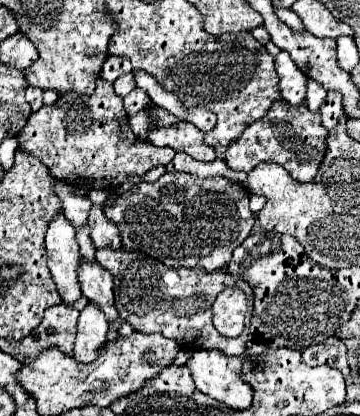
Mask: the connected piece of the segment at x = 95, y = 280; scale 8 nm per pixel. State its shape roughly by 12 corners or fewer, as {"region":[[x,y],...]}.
{"region":[[80,258],[82,294],[112,322],[112,274],[96,260]]}

